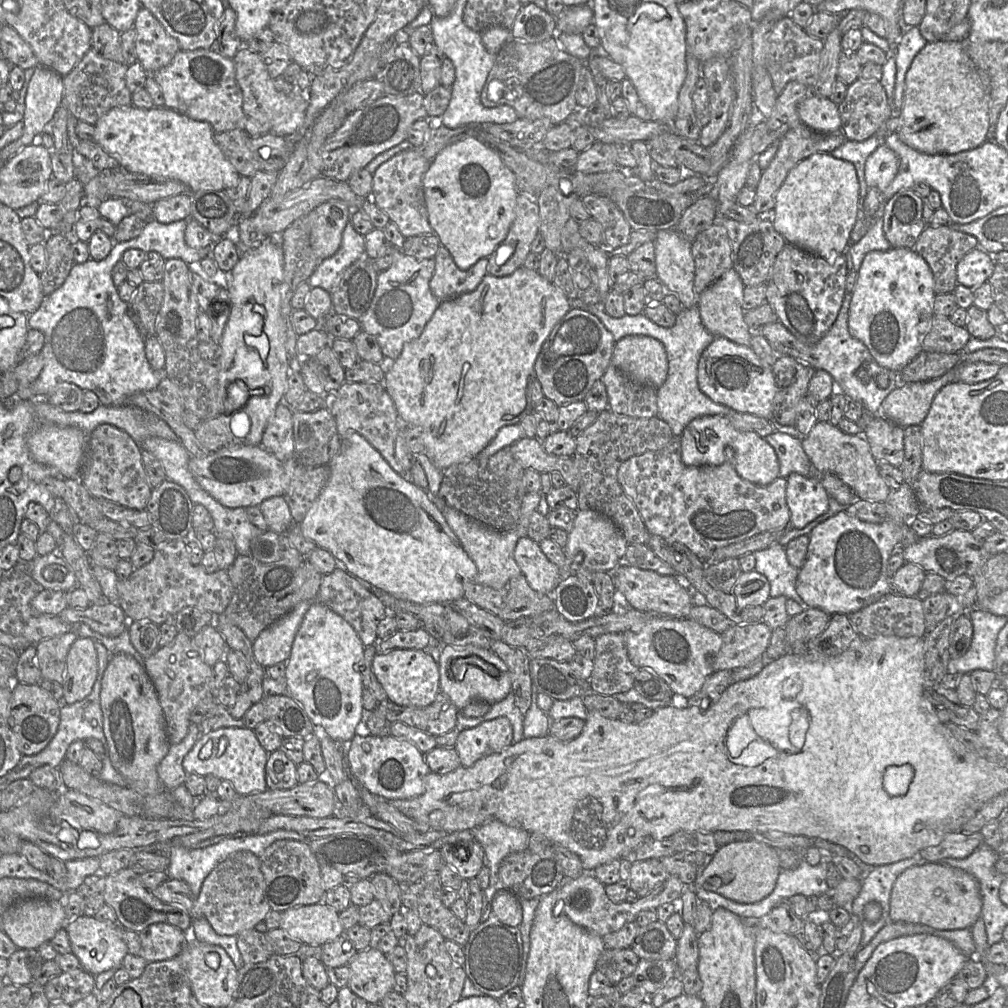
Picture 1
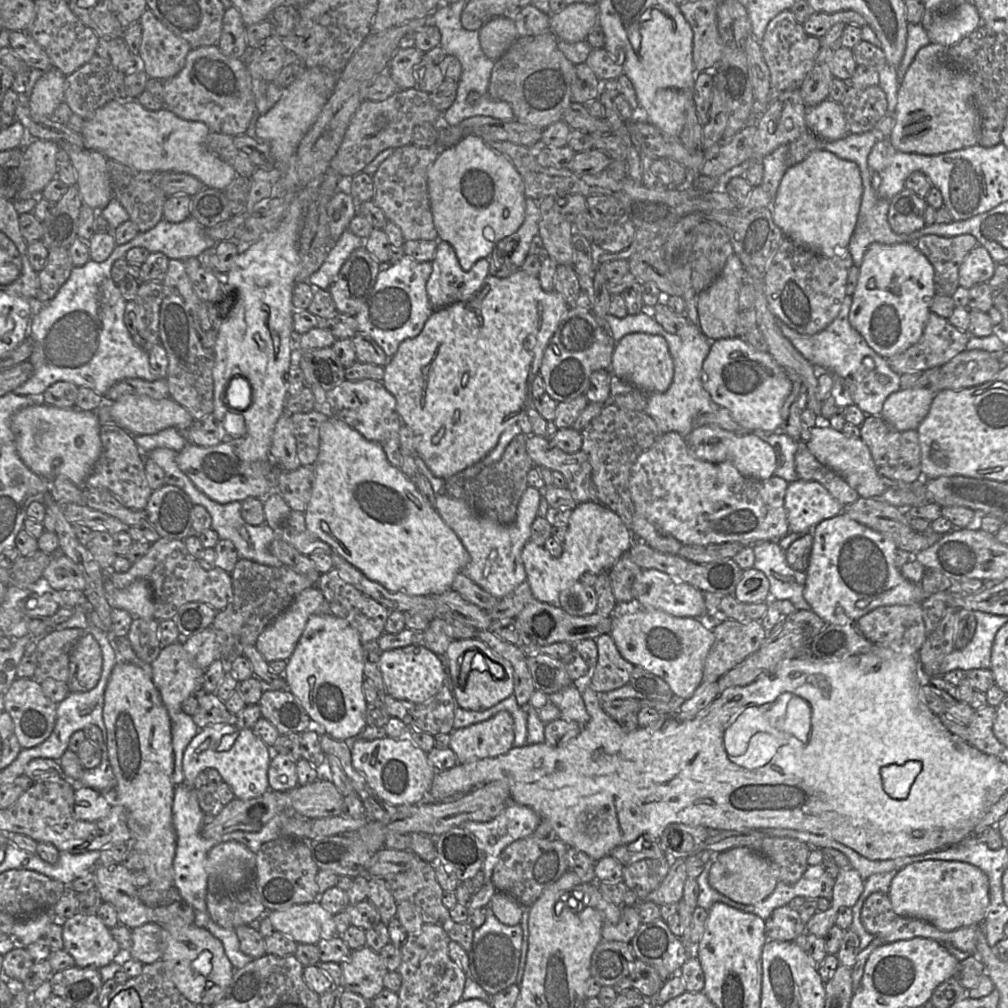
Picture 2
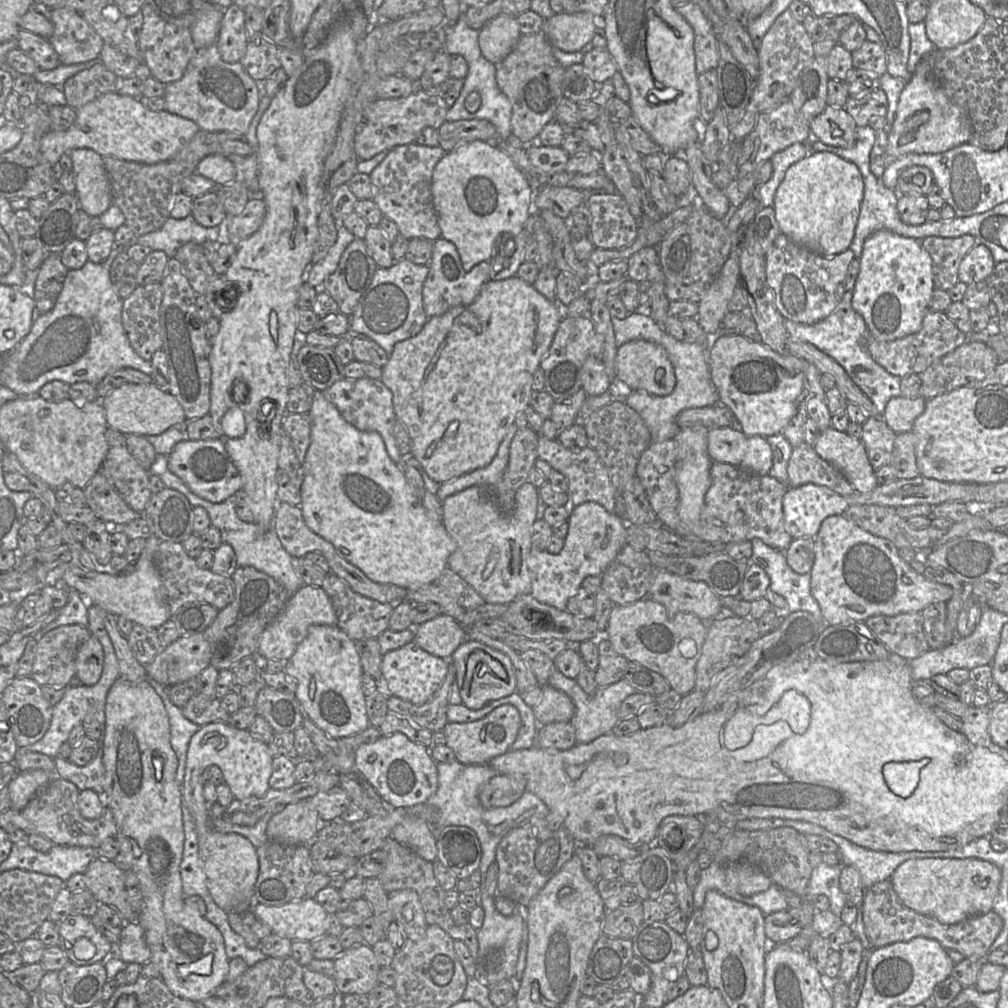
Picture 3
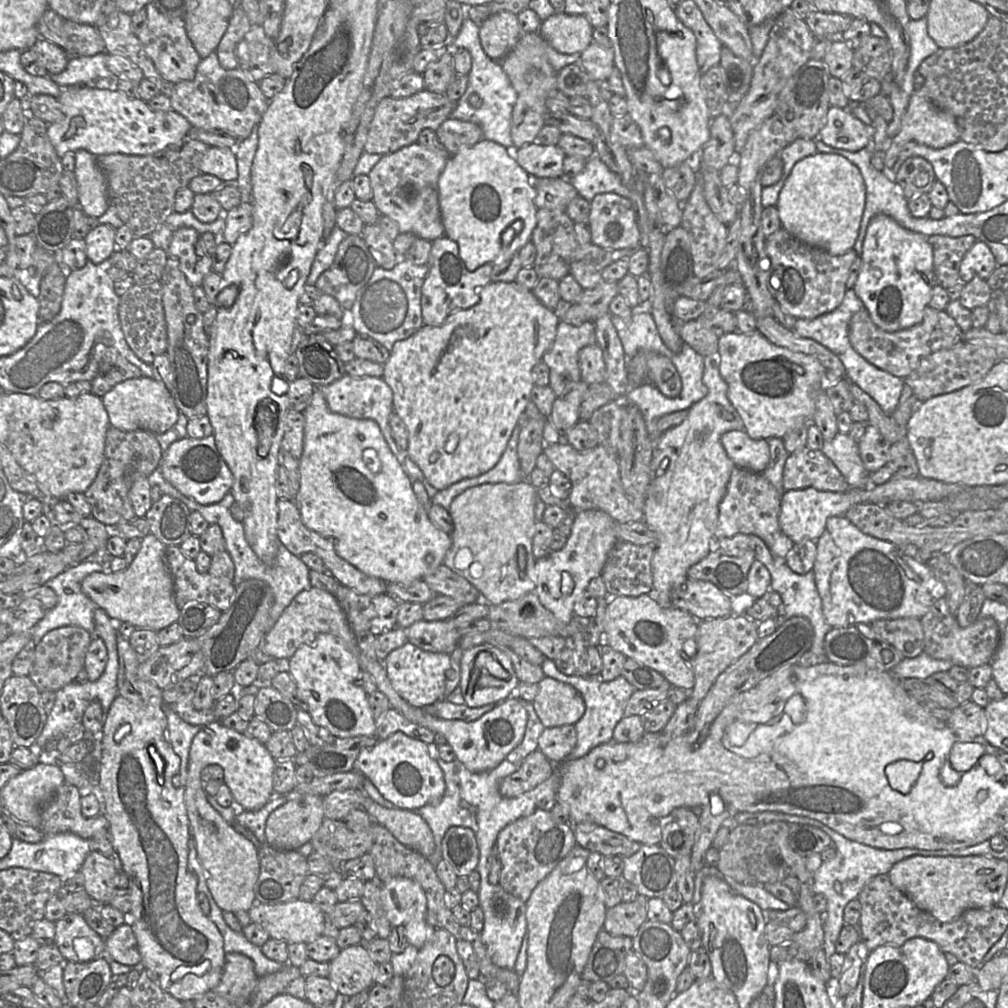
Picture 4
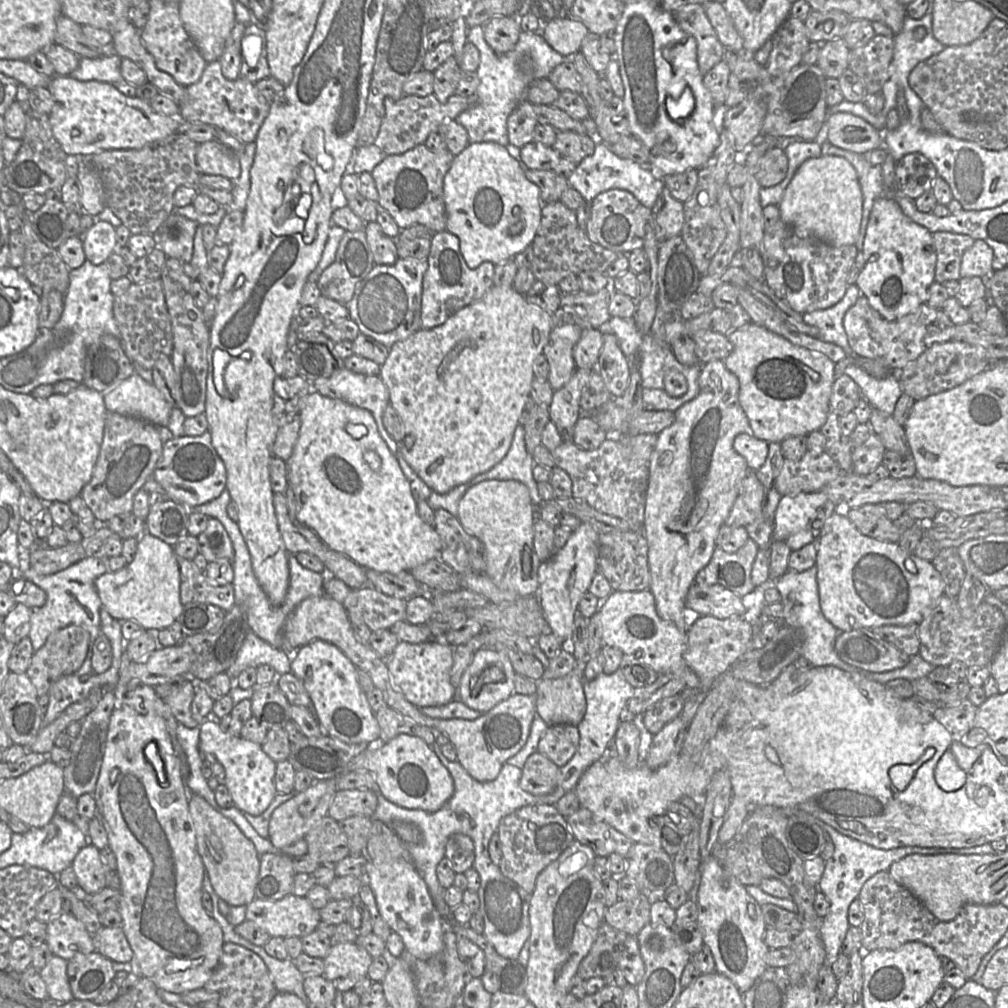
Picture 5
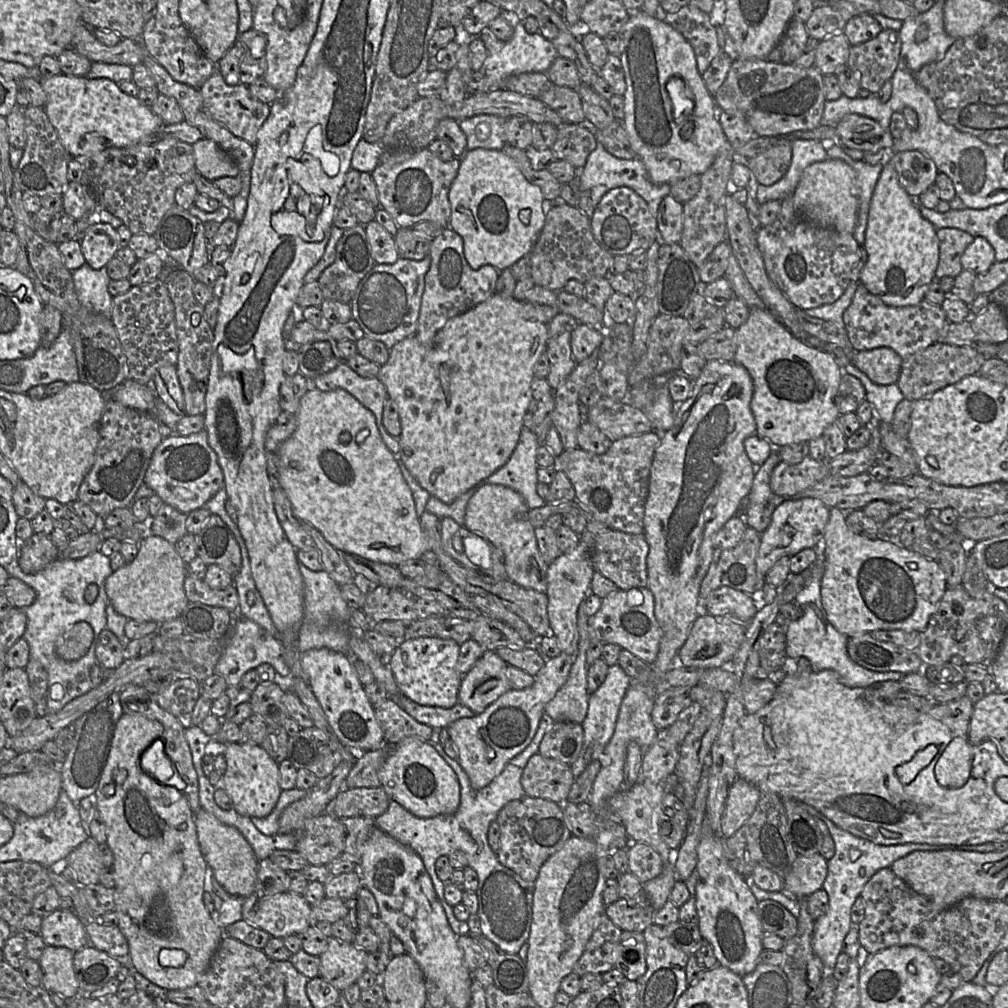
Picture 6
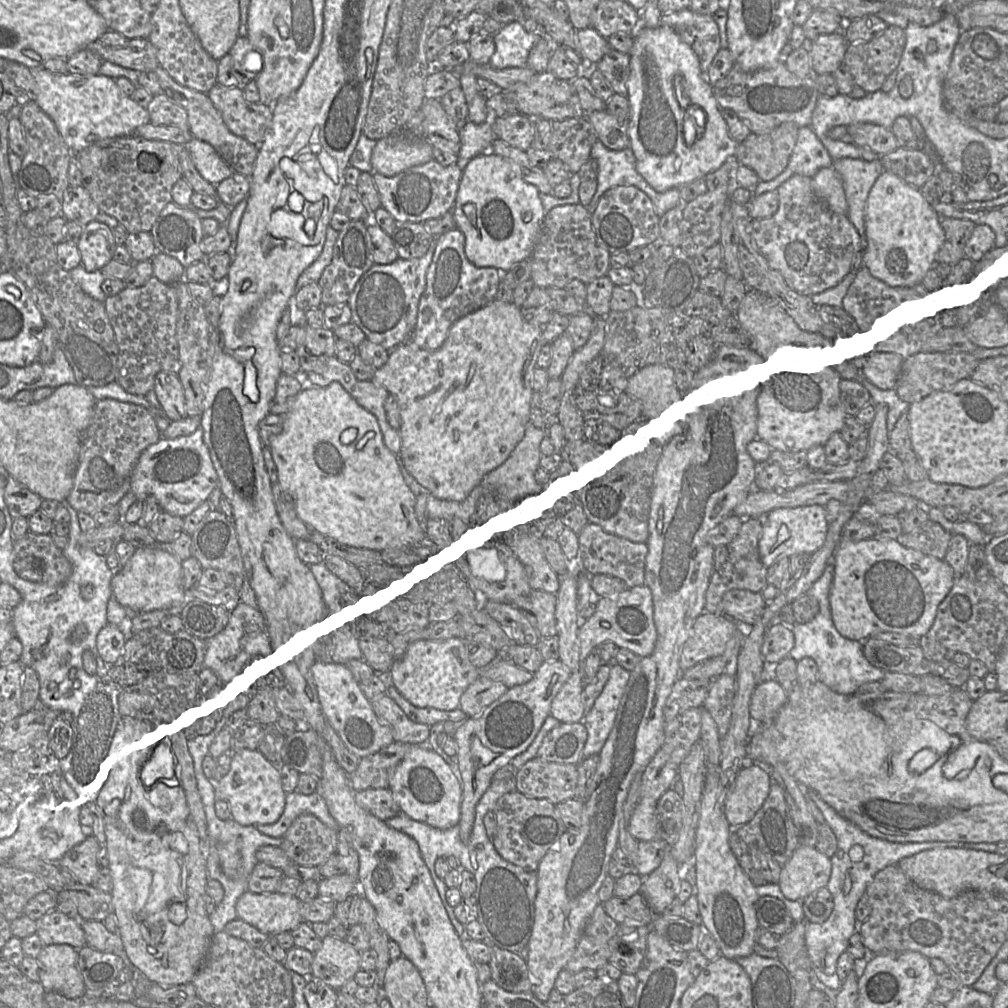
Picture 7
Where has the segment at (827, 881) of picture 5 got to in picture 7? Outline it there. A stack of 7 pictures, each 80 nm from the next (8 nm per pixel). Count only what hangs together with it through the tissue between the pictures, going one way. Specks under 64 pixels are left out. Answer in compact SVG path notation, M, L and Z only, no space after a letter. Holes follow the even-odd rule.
M809 790L809 795L821 810L826 823L830 826L837 839L837 849L831 859L832 869L827 889L833 897L833 910L828 919L822 923L806 923L805 941L811 962L825 974L836 974L839 956L849 946L849 939L856 931L858 923L855 917L855 908L860 898L865 894L867 886L874 876L887 866L898 864L905 858L917 854L920 851L944 848L973 849L986 852L996 852L995 843L965 843L959 841L933 841L933 842L890 842L873 837L864 832L860 827L840 815L828 805L815 791ZM859 845L864 851L860 861L852 862L849 850L852 846Z

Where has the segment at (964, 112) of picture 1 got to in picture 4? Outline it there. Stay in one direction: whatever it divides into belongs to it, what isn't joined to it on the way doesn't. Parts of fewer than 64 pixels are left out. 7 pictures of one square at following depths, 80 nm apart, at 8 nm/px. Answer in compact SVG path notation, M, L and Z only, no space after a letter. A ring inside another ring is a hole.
M919 90L912 93L906 111L901 119L900 130L893 138L888 139L885 151L883 173L891 181L895 181L896 175L892 172L901 148L910 141L940 149L960 141L960 131L954 116L937 108L932 101Z

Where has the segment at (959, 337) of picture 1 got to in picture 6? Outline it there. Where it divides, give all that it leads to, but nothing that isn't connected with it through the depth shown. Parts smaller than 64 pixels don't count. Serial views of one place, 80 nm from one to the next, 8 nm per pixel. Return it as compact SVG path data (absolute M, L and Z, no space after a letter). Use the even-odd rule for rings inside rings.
M859 283L853 300L843 315L849 341L855 351L888 347L904 360L914 353L938 342L950 321L942 306L923 299L914 306L893 307L885 304Z

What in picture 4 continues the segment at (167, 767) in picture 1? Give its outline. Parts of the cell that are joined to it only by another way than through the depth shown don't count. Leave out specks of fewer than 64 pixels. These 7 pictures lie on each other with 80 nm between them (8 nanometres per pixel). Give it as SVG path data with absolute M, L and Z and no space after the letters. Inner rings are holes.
M163 702L161 708L167 717L168 740L171 743L174 752L180 758L180 785L185 787L191 743L203 725L192 725L185 722L166 702Z

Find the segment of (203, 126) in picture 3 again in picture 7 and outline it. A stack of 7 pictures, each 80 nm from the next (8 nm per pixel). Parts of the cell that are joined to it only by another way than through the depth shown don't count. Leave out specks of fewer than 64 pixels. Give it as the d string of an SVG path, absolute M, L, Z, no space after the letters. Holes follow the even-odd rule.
M218 82L207 92L228 129L259 146L272 122L272 105L245 99L242 87L226 87Z

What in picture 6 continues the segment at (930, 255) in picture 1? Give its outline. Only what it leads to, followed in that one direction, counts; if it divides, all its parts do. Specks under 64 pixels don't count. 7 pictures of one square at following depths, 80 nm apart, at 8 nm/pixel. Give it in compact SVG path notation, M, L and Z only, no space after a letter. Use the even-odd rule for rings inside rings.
M956 228L938 229L937 237L939 239L939 262L935 278L958 276L963 271L961 257L975 237Z

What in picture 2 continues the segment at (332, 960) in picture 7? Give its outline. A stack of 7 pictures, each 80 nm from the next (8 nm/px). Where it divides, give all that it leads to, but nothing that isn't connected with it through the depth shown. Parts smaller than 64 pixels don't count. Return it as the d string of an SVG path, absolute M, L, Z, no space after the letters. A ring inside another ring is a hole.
M364 946L353 950L340 965L342 969L342 989L356 993L369 1002L384 989L383 979L388 969L380 954L370 947Z

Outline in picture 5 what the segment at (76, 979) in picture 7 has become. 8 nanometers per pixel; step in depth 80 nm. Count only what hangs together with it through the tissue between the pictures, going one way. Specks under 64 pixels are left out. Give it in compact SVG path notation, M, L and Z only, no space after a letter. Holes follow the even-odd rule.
M54 955L40 970L49 998L57 1003L74 999L67 976L67 964L67 960Z

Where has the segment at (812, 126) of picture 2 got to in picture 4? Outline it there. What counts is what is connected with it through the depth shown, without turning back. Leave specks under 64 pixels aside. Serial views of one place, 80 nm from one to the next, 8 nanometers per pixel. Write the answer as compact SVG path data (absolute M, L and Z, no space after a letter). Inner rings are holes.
M831 106L818 139L833 148L857 152L869 143L866 125L850 110Z

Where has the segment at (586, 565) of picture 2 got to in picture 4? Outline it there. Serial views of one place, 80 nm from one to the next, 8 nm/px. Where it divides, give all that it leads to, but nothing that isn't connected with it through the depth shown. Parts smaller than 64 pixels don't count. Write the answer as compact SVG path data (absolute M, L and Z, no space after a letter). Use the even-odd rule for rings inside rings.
M584 510L574 513L574 522L566 544L558 551L536 559L534 565L535 594L541 604L550 610L562 623L569 623L574 617L574 604L587 590L591 579L600 576L607 557L619 539L615 533L616 521L602 510ZM568 572L574 580L573 591L569 595L561 592L562 573Z

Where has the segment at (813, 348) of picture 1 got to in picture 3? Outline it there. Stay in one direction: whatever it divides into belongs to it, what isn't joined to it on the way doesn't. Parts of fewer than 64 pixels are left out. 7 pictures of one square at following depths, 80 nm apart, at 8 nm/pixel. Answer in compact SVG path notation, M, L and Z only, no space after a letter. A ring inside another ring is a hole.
M846 291L838 307L824 319L814 324L786 320L784 326L794 340L813 344L836 360L851 380L872 401L877 415L882 417L889 400L901 396L901 377L892 375L872 359L866 348L867 325L864 318L854 310L852 302L853 291Z

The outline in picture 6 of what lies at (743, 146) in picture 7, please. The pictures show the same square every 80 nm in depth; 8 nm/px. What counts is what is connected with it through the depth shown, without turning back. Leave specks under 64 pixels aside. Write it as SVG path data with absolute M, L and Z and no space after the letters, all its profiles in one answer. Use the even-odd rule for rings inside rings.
M779 137L776 145L748 160L751 175L760 185L770 186L779 181L788 171L792 160L792 141Z

